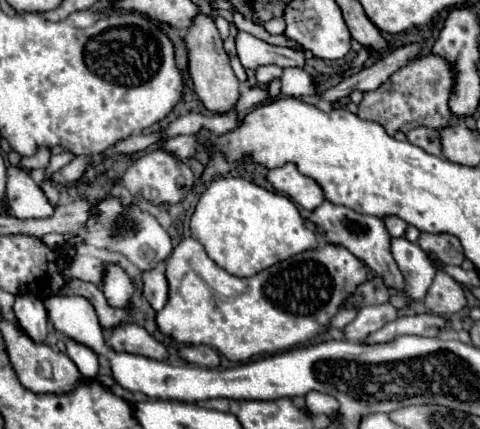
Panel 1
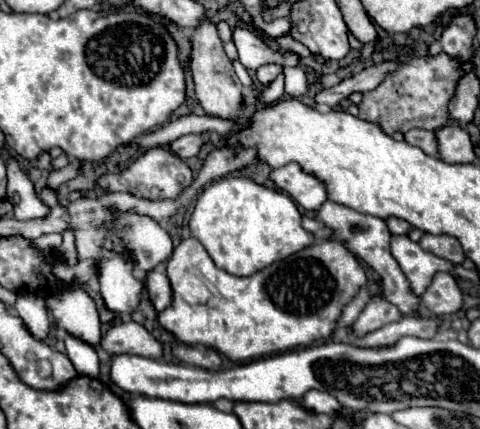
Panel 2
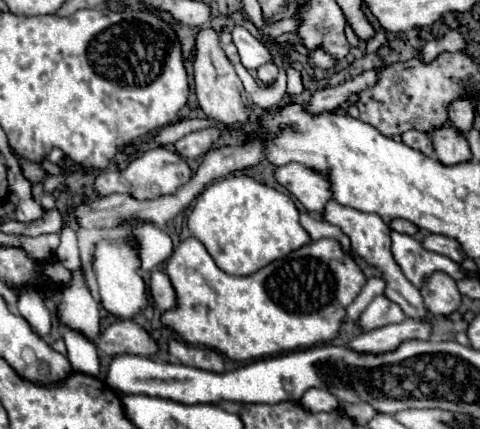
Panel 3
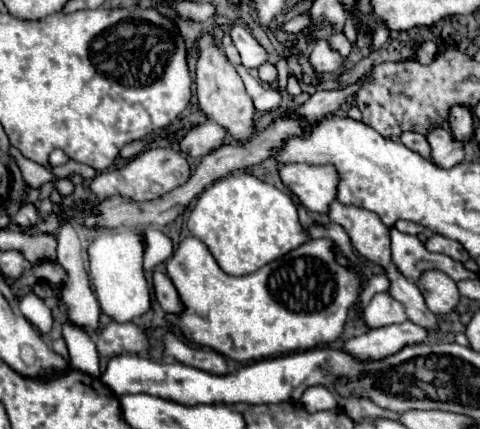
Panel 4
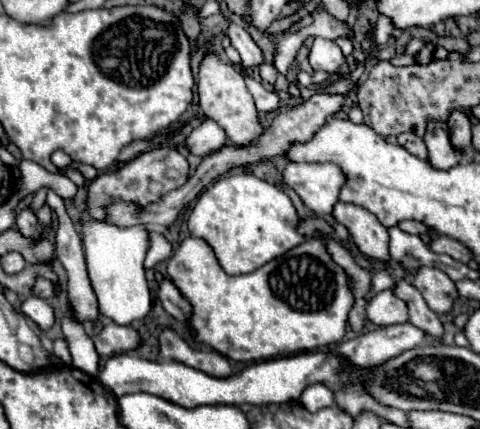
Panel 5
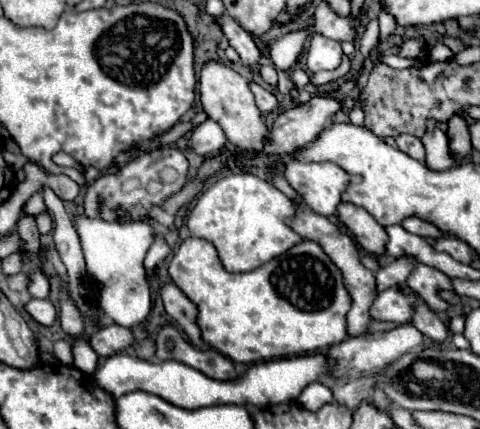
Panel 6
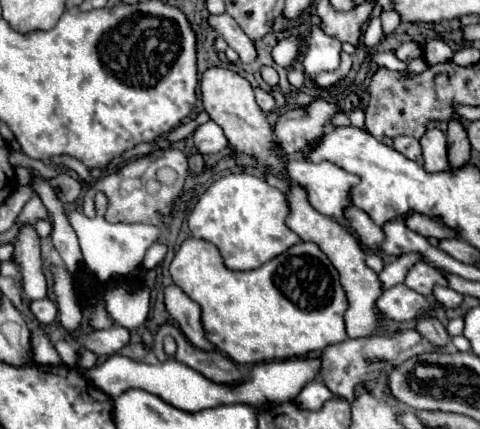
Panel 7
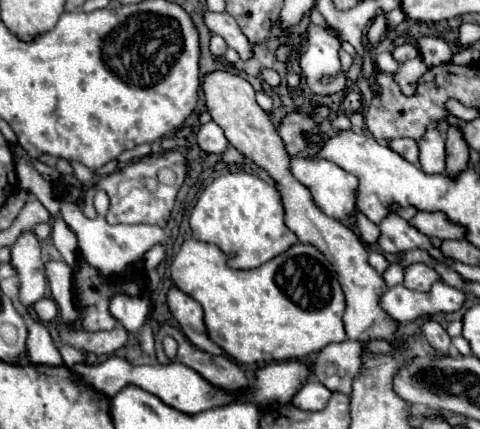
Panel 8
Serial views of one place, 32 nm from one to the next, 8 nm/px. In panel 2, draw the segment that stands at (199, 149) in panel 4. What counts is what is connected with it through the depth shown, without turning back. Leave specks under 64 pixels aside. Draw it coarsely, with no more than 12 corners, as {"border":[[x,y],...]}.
{"border":[[188,134],[170,142],[178,158],[196,156],[208,134]]}

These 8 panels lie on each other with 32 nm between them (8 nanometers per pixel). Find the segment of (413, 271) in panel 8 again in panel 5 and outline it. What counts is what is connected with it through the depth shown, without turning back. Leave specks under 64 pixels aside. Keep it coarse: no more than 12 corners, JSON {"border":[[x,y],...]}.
{"border":[[420,268],[412,284],[436,314],[458,300],[454,282],[438,268]]}

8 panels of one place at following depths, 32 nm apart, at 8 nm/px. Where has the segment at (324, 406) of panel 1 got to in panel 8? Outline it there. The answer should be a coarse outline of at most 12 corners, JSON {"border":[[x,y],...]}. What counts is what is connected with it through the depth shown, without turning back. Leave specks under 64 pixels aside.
{"border":[[308,382],[292,398],[300,410],[322,410],[332,392]]}

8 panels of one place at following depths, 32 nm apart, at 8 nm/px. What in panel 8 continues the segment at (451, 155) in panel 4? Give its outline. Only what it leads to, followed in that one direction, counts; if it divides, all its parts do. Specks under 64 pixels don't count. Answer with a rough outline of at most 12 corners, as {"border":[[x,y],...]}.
{"border":[[428,128],[418,140],[420,166],[428,174],[446,170],[444,134]]}

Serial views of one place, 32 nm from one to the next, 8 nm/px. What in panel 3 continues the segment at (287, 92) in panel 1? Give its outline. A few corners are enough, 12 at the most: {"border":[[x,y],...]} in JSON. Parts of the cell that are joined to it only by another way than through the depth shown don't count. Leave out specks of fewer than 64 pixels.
{"border":[[286,66],[288,94],[298,96],[304,92],[302,72]]}

